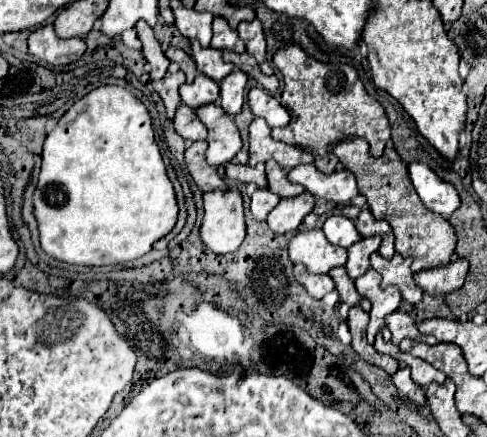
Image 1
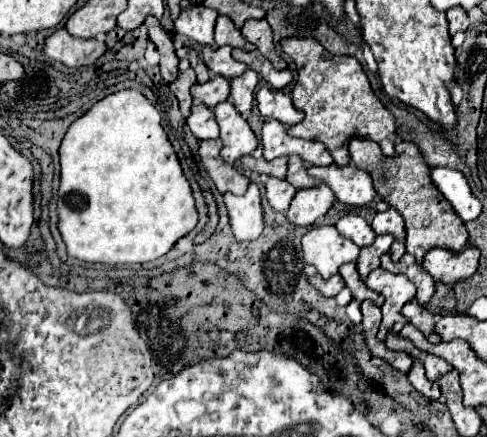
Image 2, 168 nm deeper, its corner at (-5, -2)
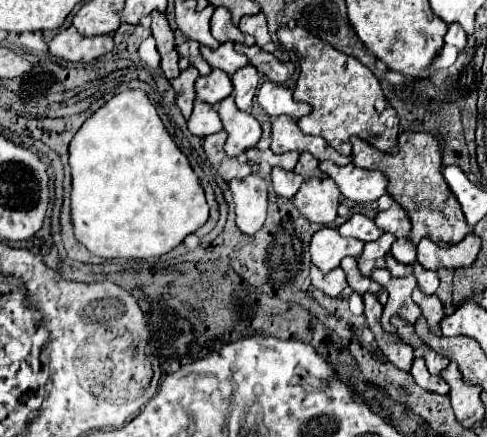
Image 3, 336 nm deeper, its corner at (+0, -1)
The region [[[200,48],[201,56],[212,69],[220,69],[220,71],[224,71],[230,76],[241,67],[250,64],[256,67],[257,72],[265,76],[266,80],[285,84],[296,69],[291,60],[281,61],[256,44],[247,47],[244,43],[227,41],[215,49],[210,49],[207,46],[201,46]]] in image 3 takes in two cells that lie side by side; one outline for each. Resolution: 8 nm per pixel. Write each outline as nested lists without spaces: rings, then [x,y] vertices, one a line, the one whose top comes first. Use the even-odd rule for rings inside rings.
[[[227,41],[215,49],[210,49],[207,46],[201,46],[200,48],[201,56],[212,69],[220,69],[230,76],[248,64],[247,56],[235,51],[233,41]]]
[[[234,42],[234,48],[237,53],[242,53],[248,58],[248,64],[257,68],[260,75],[265,76],[266,80],[274,81],[278,84],[285,84],[293,75],[296,66],[291,60],[284,62],[275,57],[275,55],[264,51],[262,47],[247,47],[244,43]]]

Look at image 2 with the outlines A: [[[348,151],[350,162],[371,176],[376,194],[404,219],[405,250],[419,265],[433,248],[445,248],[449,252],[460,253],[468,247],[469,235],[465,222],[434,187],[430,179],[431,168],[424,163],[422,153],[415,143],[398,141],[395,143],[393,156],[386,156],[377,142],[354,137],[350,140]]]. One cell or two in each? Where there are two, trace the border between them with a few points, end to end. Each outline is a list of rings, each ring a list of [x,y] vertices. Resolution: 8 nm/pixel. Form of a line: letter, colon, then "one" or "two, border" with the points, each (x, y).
A: one

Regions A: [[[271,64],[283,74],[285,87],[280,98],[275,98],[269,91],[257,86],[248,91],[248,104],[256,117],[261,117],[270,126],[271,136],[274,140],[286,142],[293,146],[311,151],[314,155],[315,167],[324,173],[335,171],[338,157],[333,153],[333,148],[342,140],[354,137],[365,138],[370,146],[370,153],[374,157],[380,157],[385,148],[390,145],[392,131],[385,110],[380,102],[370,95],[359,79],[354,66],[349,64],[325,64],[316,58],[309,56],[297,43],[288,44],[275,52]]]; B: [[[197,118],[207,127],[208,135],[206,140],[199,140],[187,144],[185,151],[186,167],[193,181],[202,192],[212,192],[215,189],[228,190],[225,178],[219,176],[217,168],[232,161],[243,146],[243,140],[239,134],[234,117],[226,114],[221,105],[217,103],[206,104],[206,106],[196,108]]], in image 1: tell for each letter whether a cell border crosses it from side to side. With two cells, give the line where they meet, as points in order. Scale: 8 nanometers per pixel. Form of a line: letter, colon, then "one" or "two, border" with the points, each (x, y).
A: two, border (279, 98), (280, 103), (288, 111), (289, 121), (282, 126), (275, 126), (272, 129)
B: two, border (206, 140), (205, 159), (208, 163), (217, 167)

